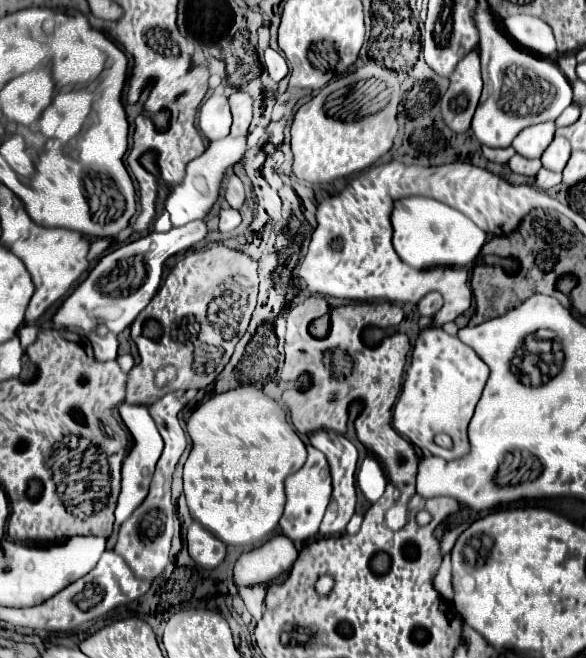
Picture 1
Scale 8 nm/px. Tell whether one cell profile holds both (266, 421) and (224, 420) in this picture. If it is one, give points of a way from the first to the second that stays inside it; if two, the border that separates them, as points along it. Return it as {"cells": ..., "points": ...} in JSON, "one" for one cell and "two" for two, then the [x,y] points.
{"cells":"one","points":[[243,431]]}

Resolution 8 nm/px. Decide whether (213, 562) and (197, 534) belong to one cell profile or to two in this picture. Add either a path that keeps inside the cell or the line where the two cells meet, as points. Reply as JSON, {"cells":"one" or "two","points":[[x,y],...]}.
{"cells":"one","points":[[211,560],[207,544]]}

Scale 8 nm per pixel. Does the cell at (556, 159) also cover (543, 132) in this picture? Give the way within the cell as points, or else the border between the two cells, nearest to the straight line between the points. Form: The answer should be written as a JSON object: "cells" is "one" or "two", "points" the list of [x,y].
{"cells":"two","points":[[540,158],[541,154],[544,152],[544,149],[546,149],[546,147],[550,145],[554,137]]}

